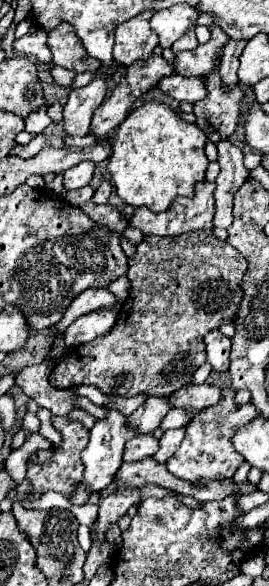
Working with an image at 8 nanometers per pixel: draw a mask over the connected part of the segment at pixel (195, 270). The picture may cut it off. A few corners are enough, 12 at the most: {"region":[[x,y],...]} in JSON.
{"region":[[213,230],[143,236],[115,326],[55,388],[169,396],[231,322],[247,260]]}

